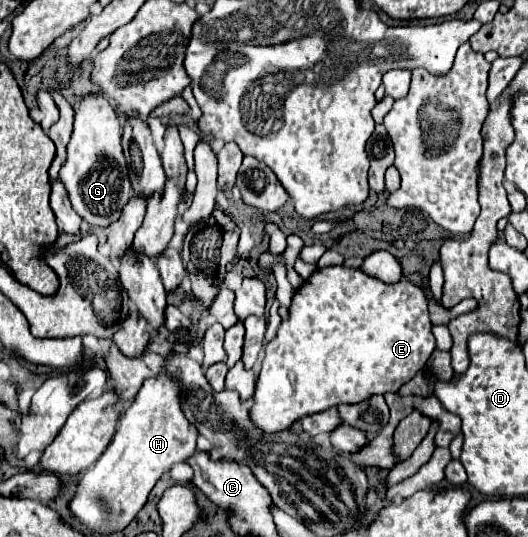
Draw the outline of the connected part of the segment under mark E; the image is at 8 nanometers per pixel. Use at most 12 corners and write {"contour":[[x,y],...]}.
{"contour":[[317,269],[265,347],[267,433],[395,393],[435,349],[403,279]]}

